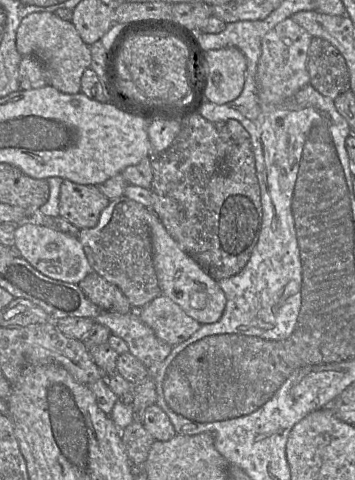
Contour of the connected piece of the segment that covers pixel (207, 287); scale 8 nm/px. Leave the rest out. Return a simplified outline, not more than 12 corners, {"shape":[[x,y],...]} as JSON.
{"shape":[[148,211],[161,292],[201,325],[219,321],[218,281]]}

